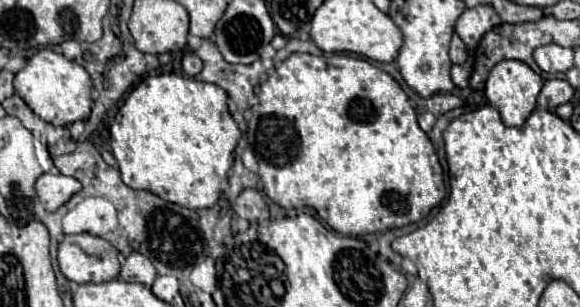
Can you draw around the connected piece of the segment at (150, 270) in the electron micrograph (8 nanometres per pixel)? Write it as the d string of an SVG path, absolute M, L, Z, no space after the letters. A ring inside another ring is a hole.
M131 252L121 268L121 278L127 282L141 282L147 288L151 288L157 272L151 264L151 260L139 252Z

